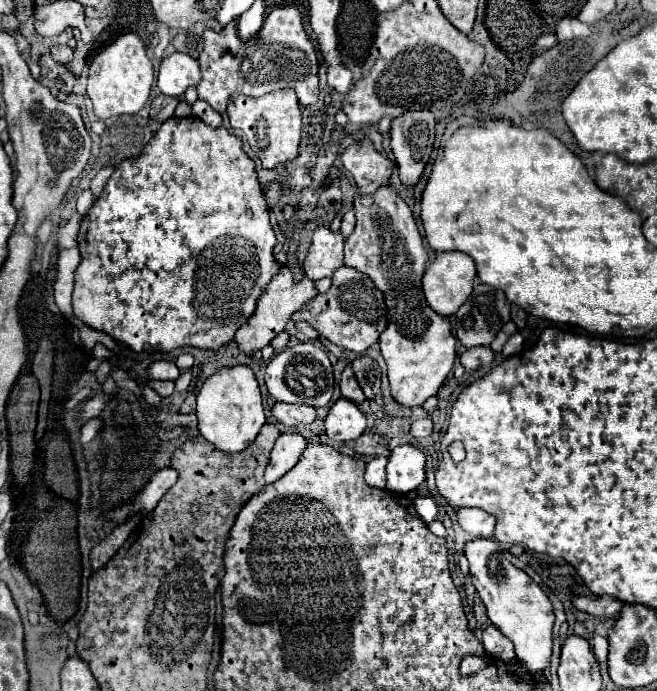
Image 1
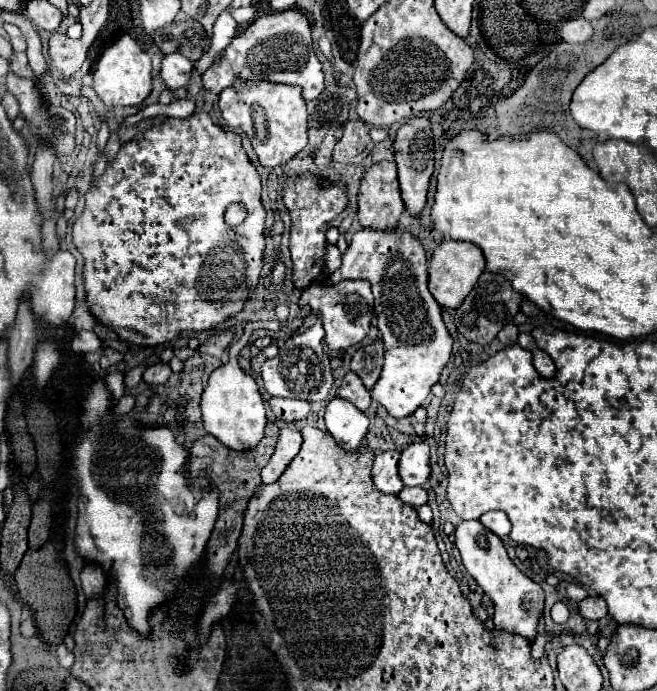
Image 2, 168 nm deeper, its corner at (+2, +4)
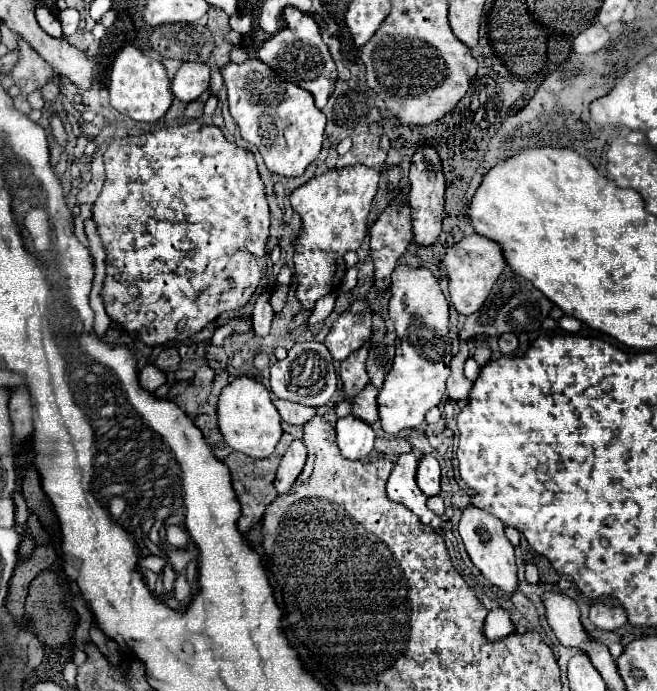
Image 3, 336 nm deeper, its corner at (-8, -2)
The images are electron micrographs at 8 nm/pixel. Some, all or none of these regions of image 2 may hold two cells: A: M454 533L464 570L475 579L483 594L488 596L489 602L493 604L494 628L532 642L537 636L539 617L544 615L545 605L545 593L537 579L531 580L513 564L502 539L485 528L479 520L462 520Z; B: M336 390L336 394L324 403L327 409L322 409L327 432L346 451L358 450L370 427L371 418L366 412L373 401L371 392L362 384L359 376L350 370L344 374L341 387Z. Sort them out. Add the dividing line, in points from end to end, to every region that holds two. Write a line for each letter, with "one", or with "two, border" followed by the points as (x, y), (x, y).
A: one
B: two, border (335, 395), (349, 400), (365, 412)

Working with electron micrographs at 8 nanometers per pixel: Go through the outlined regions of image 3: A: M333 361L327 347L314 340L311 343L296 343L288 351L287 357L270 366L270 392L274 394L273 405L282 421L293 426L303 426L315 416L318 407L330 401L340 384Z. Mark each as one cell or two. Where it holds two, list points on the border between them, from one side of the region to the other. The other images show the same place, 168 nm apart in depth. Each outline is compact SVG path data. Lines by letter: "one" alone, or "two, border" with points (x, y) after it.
A: two, border (274, 397), (293, 400), (316, 408)

